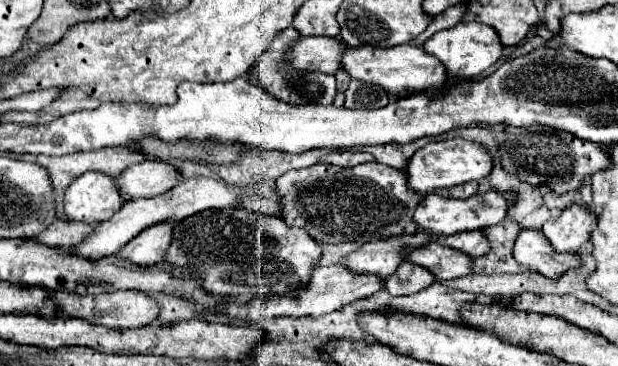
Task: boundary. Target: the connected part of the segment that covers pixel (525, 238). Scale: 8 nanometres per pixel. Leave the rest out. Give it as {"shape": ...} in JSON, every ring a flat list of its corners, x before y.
{"shape":[[531,229,519,233,513,247,513,255,521,265,527,265,531,271,537,271,549,279,557,279,565,271,581,265,581,257,577,253,561,255,559,251,553,251,541,231]]}

